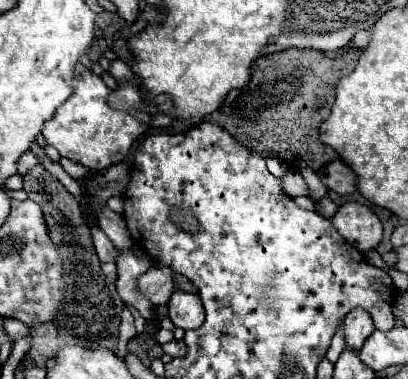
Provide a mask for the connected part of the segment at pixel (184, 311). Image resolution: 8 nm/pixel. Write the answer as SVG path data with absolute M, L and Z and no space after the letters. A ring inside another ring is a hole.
M174 292L170 298L170 320L182 330L200 328L204 322L204 308L198 294Z

